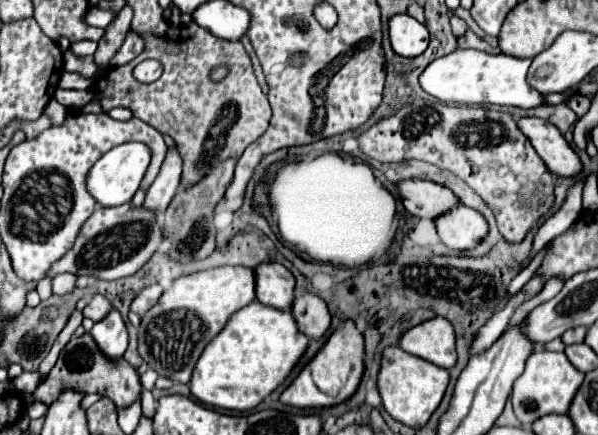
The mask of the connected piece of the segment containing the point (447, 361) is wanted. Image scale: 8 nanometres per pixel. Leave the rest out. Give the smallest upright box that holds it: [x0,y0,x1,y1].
[399,316,457,368]

